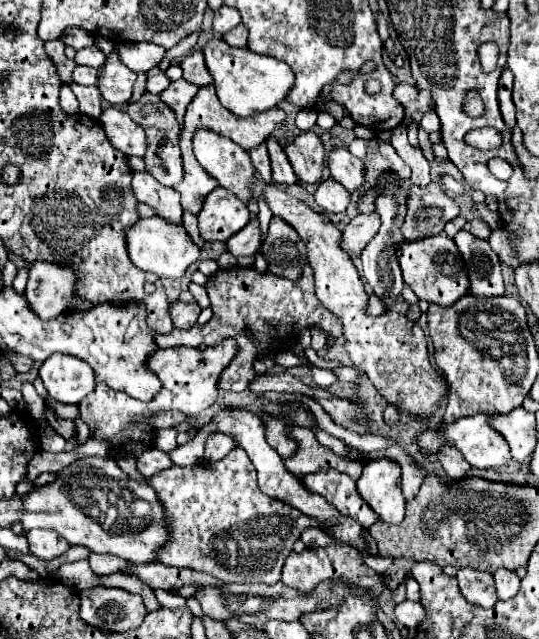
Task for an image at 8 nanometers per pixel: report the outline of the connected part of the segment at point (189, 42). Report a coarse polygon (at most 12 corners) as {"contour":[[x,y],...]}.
{"contour":[[200,31],[194,32],[168,50],[158,67],[188,55],[196,45]]}

